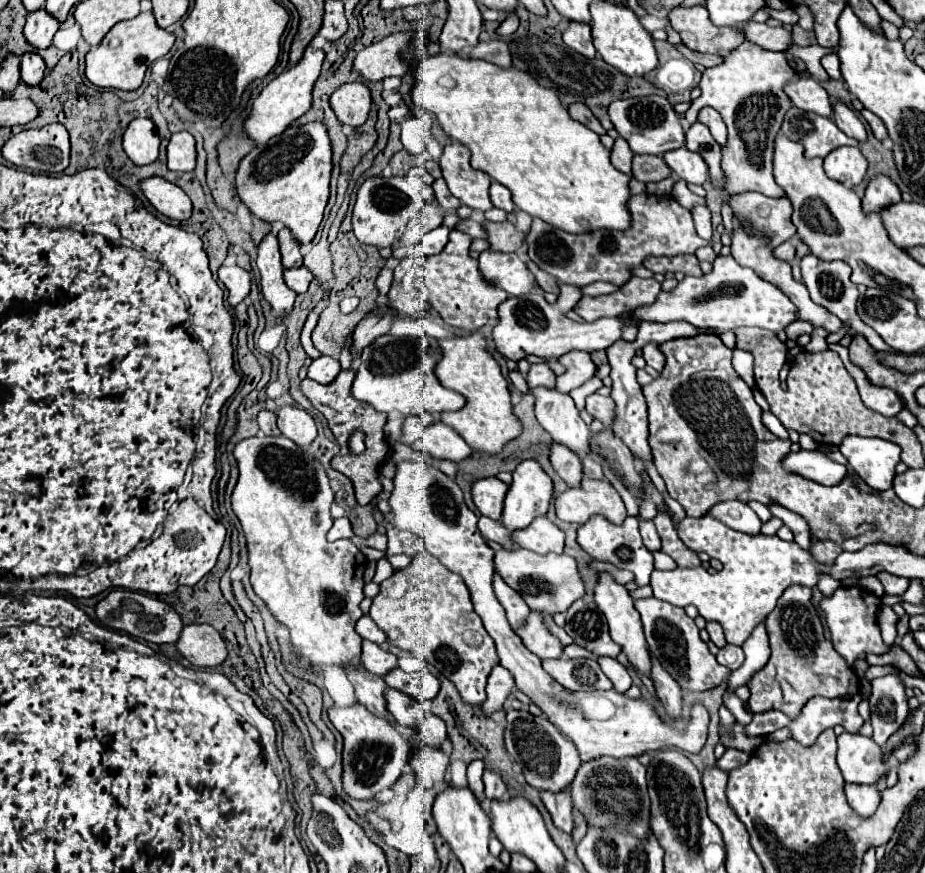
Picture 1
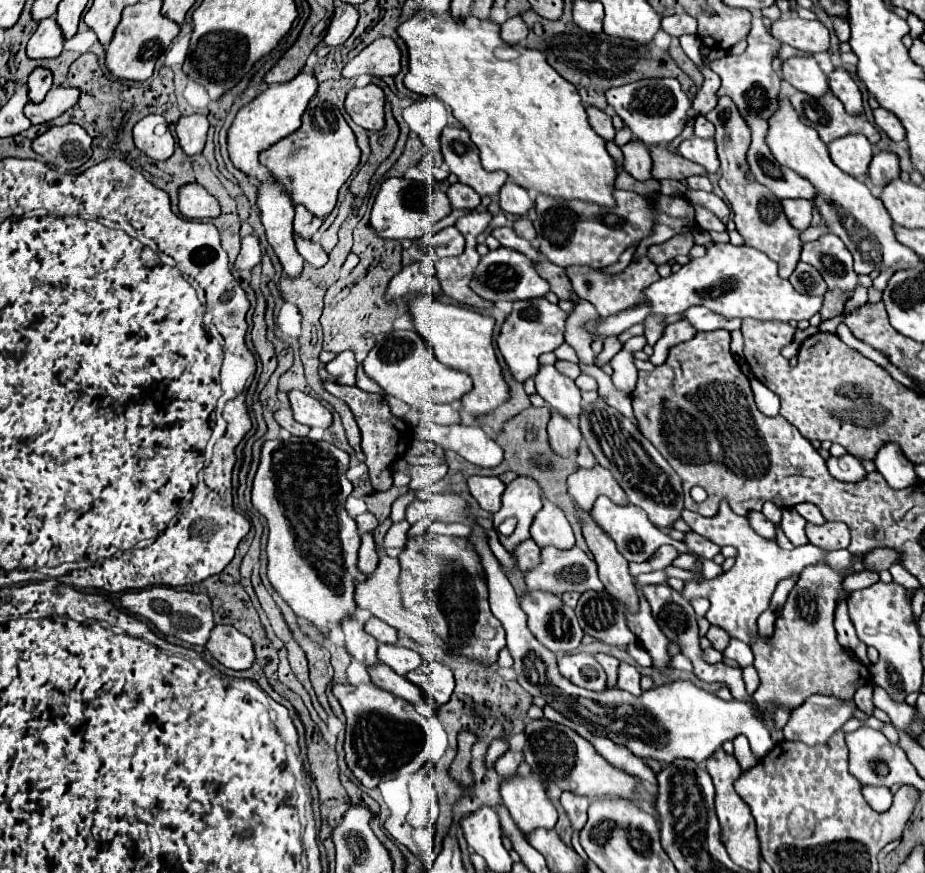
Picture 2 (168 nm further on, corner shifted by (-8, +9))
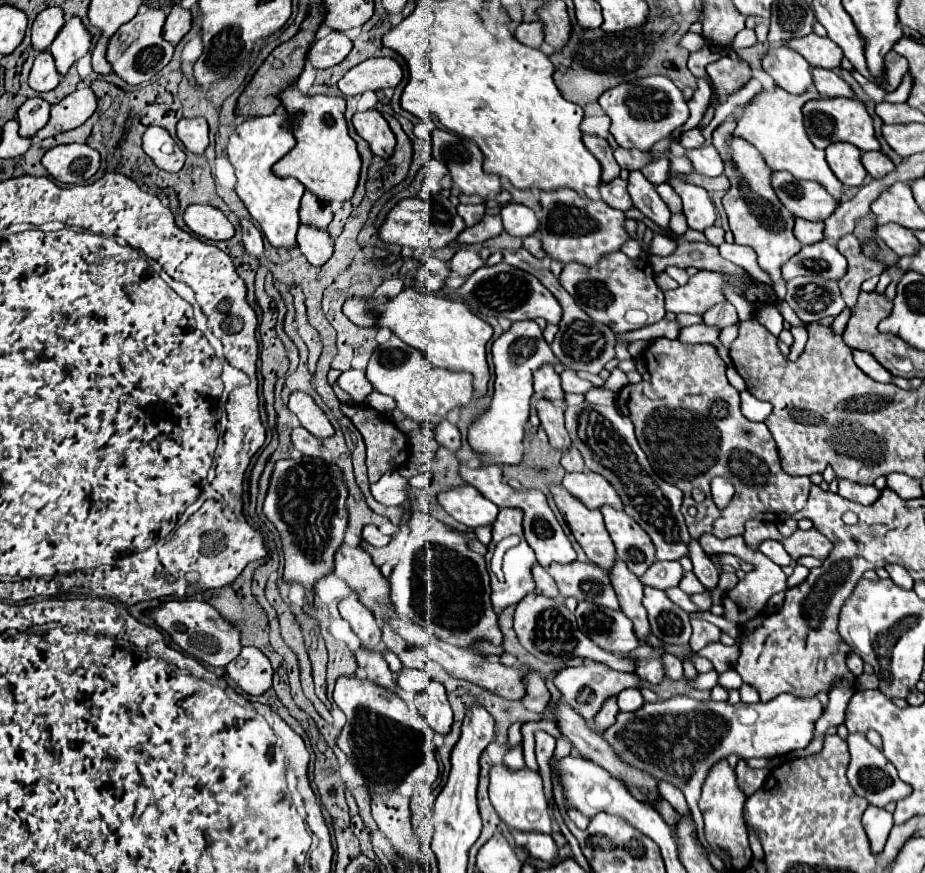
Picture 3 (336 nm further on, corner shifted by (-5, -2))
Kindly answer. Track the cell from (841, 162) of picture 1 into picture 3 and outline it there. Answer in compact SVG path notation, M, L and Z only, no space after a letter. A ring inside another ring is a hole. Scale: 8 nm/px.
M832 143L826 147L828 165L844 185L860 187L864 183L868 173L860 157L862 157L862 151L852 143Z

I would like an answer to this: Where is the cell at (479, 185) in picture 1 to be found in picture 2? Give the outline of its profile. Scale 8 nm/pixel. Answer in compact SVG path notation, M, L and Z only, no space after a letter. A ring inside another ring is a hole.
M445 128L441 134L441 152L449 170L461 184L471 186L479 196L497 196L507 182L505 172L487 172L479 162L479 150L463 128Z

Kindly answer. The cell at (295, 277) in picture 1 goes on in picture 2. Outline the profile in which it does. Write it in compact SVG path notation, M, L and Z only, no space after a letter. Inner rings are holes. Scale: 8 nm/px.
M295 236L295 242L297 242L297 250L299 254L305 258L307 264L311 264L313 268L319 268L327 262L327 254L323 252L323 248L317 244L317 242L311 242L311 240L303 240L299 236Z

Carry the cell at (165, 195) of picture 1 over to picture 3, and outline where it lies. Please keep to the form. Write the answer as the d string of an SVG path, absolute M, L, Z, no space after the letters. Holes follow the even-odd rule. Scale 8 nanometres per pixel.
M190 205L184 213L184 221L192 233L210 241L230 241L236 233L226 215L210 205Z

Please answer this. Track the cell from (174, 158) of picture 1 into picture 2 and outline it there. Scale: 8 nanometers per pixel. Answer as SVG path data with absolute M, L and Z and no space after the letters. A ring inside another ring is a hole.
M193 114L193 116L183 116L177 122L177 138L179 146L187 156L195 156L203 152L205 146L205 136L209 130L209 122L203 114Z

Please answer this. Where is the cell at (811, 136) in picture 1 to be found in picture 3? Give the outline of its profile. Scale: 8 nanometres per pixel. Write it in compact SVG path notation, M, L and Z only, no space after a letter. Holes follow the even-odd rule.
M848 97L814 99L814 101L808 101L802 111L804 111L806 133L818 149L826 149L830 143L836 143L836 141L848 141L862 151L880 149L880 143L878 143L876 133L874 133L872 115L866 111L866 105L856 97L852 97L852 99L848 99Z

